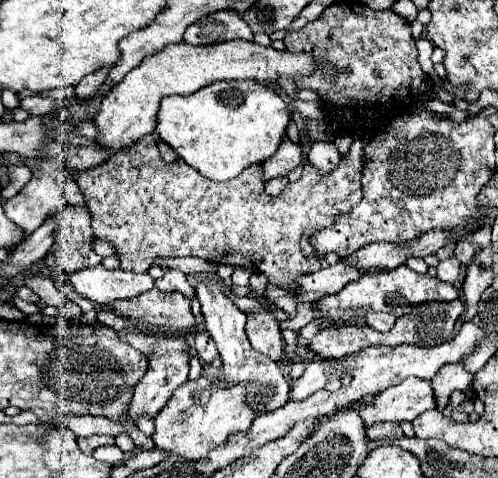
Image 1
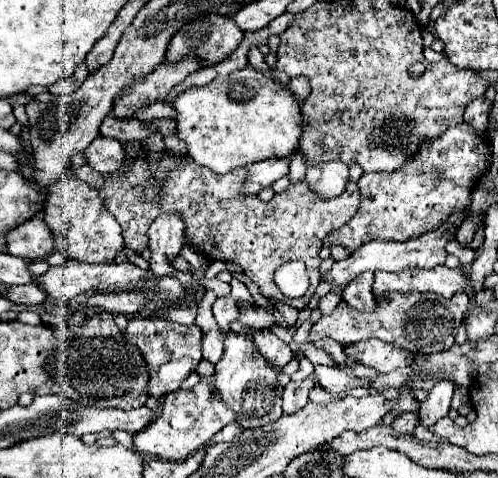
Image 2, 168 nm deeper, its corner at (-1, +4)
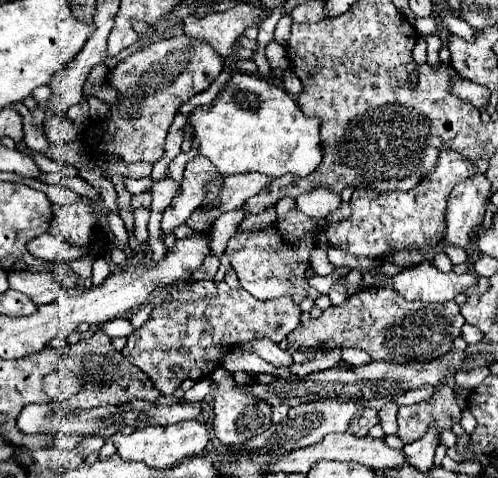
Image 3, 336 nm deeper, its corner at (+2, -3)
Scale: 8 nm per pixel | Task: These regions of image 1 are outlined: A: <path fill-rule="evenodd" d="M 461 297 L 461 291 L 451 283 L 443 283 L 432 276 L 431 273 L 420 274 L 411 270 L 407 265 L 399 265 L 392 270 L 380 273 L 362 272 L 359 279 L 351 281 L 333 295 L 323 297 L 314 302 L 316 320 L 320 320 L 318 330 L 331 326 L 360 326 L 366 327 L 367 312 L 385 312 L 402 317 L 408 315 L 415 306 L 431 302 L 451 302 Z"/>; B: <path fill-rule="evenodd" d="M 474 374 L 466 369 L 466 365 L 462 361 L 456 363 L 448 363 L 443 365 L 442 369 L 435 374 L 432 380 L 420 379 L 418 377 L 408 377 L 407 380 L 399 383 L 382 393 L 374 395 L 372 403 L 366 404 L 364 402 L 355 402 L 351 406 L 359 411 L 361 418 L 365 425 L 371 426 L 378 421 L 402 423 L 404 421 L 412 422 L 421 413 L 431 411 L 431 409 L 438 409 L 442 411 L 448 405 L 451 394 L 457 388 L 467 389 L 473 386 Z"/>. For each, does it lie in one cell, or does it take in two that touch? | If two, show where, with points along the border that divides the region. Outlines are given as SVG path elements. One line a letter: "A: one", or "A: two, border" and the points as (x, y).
A: one
B: two, border (432, 380), (434, 396), (437, 399), (437, 408)

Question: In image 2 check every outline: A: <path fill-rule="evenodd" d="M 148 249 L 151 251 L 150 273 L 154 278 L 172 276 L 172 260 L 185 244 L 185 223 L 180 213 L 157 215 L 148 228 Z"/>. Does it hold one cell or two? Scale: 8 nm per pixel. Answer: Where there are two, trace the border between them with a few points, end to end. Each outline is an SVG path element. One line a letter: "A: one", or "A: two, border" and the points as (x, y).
A: one

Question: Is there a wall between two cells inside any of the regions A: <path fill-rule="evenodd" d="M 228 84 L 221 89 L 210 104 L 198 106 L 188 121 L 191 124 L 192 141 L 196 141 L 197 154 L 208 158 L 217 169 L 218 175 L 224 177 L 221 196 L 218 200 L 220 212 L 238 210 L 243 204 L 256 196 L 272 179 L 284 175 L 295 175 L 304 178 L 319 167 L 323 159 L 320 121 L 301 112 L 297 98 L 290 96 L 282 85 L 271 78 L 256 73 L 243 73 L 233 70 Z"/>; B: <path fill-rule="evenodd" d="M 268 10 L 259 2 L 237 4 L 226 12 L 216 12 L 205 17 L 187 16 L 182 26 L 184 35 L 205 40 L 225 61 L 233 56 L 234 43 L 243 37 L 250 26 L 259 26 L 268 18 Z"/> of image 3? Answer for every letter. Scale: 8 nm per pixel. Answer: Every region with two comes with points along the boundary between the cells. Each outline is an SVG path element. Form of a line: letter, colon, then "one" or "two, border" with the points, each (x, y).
A: two, border (224, 177), (236, 173), (257, 171), (271, 179)
B: one

